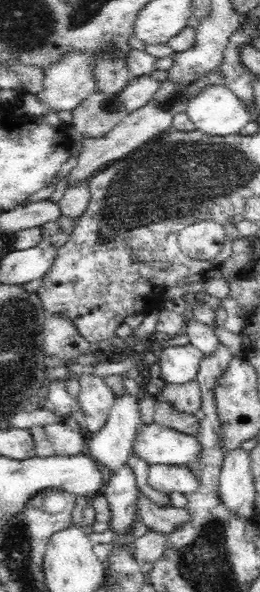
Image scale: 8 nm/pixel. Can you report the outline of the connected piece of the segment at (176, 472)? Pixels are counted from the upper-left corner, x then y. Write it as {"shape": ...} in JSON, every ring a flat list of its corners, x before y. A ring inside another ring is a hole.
{"shape":[[154,464,149,466,148,485,154,490,170,495,173,492,194,493,198,489,198,479,187,465,172,466]]}

